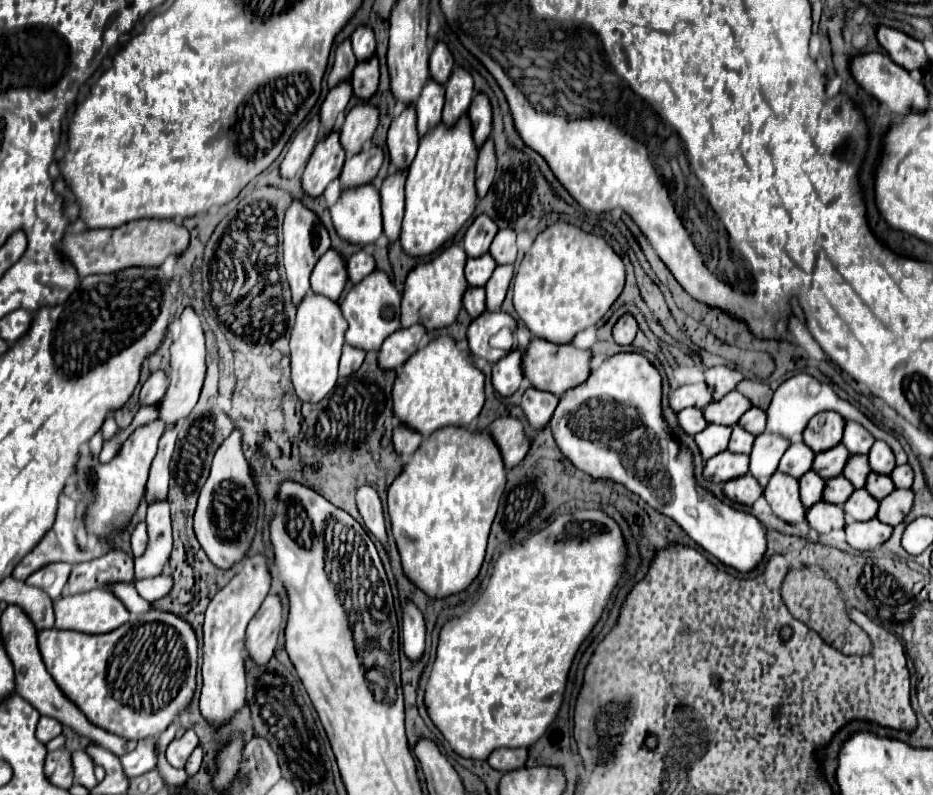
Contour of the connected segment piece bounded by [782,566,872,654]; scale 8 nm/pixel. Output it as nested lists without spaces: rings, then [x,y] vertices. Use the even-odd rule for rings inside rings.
[[[806,566],[792,568],[782,584],[782,598],[784,598],[784,604],[788,606],[790,614],[796,620],[804,622],[814,632],[818,632],[822,636],[822,640],[826,644],[830,644],[832,648],[840,650],[842,654],[866,654],[866,652],[870,652],[870,648],[872,648],[870,638],[866,636],[866,632],[860,626],[856,626],[848,618],[846,604],[844,604],[842,596],[838,594],[834,580],[830,580],[826,576],[818,576]]]

